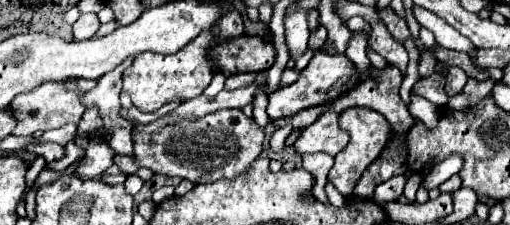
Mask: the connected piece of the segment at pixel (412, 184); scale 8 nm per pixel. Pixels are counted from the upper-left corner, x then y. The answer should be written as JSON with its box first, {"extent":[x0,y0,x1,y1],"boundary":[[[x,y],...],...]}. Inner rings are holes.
{"extent":[403,173,422,202],"boundary":[[[413,173],[409,177],[404,187],[403,195],[411,202],[416,201],[416,192],[422,183],[421,175]],[[419,176],[419,177],[418,177]]]}

